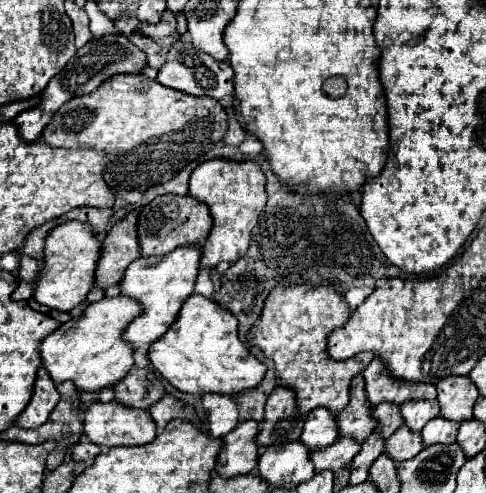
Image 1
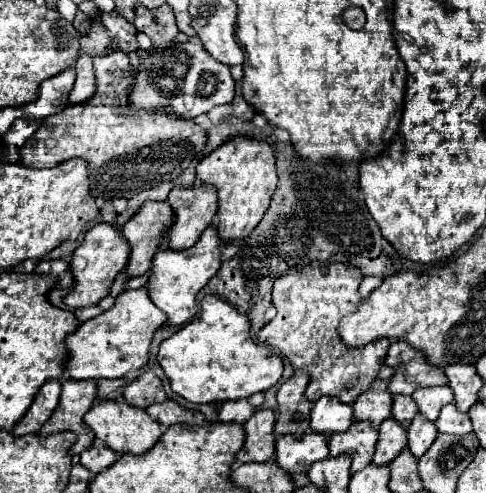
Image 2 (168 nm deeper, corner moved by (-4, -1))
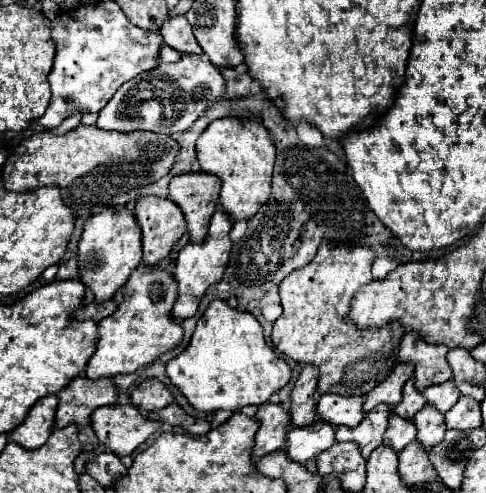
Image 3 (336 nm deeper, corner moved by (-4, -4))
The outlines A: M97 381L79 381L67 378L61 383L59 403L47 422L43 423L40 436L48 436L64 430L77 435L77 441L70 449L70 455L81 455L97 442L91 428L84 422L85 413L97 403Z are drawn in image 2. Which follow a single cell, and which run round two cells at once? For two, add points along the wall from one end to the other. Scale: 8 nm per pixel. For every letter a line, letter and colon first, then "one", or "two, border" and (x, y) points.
A: one

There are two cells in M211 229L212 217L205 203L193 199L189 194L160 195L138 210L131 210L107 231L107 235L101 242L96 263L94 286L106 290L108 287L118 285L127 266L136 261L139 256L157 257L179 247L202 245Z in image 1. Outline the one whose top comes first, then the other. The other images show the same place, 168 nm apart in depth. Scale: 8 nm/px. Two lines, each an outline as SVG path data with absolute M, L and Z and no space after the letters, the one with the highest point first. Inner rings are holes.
M165 194L138 209L137 235L141 257L162 256L179 247L204 244L212 229L212 217L205 203L189 194Z
M131 210L107 231L96 263L95 287L106 290L118 285L127 266L140 256L137 217L138 210Z

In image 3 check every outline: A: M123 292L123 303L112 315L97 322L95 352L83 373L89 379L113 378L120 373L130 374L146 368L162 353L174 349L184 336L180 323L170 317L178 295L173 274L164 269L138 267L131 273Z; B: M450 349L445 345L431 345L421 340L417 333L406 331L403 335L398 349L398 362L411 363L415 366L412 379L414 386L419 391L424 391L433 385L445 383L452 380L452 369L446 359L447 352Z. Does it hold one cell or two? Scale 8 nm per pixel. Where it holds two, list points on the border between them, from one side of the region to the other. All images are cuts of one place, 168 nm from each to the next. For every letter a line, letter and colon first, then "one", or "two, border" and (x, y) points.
A: one
B: one

